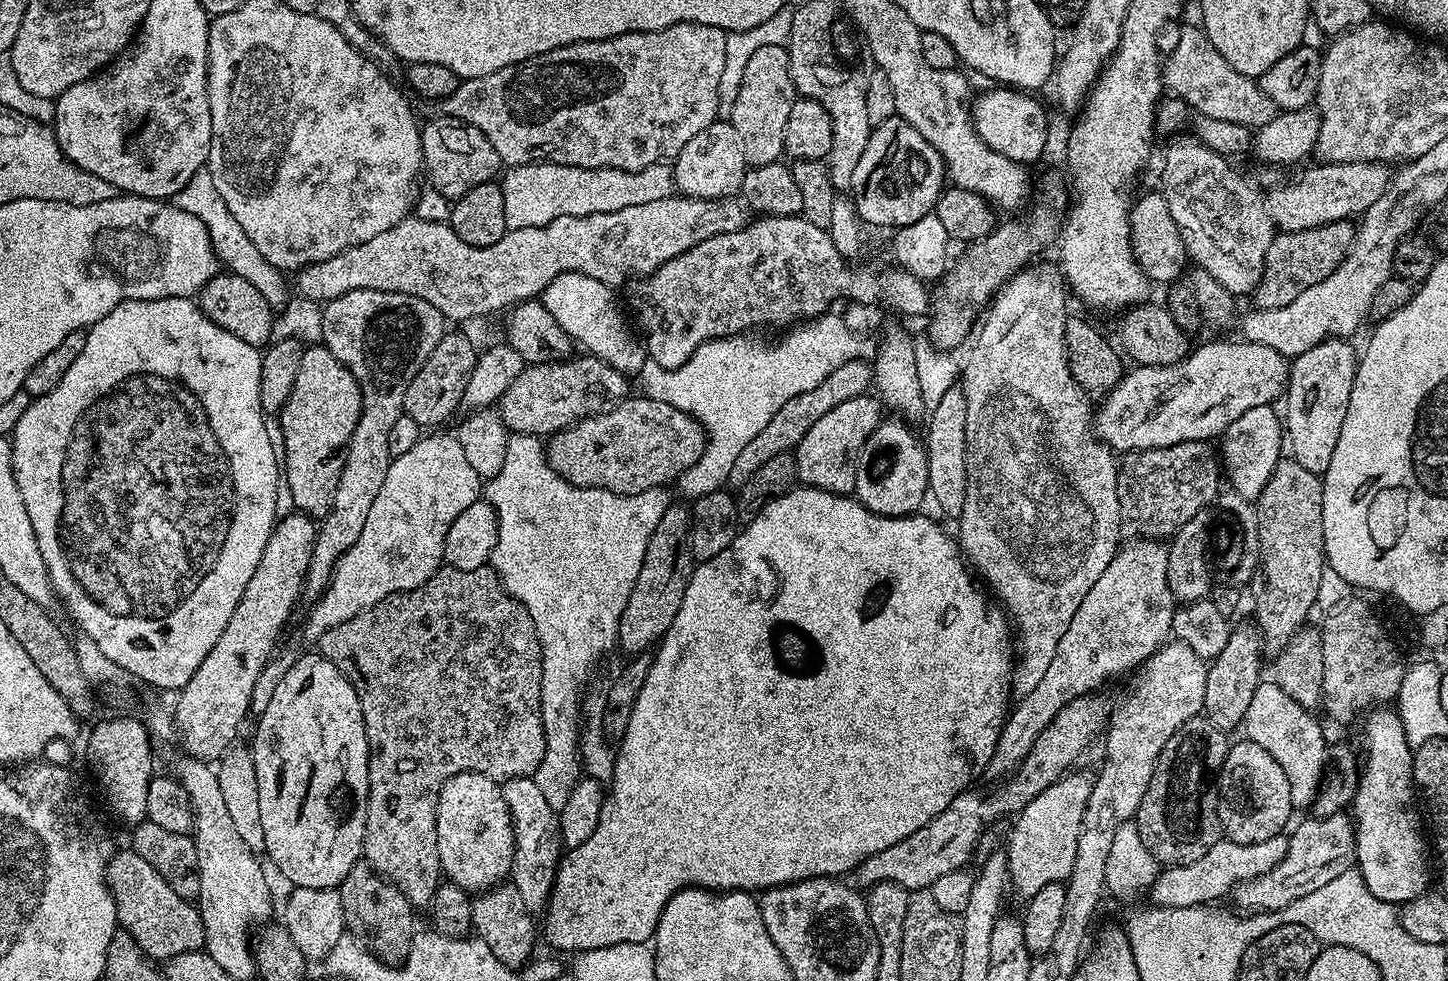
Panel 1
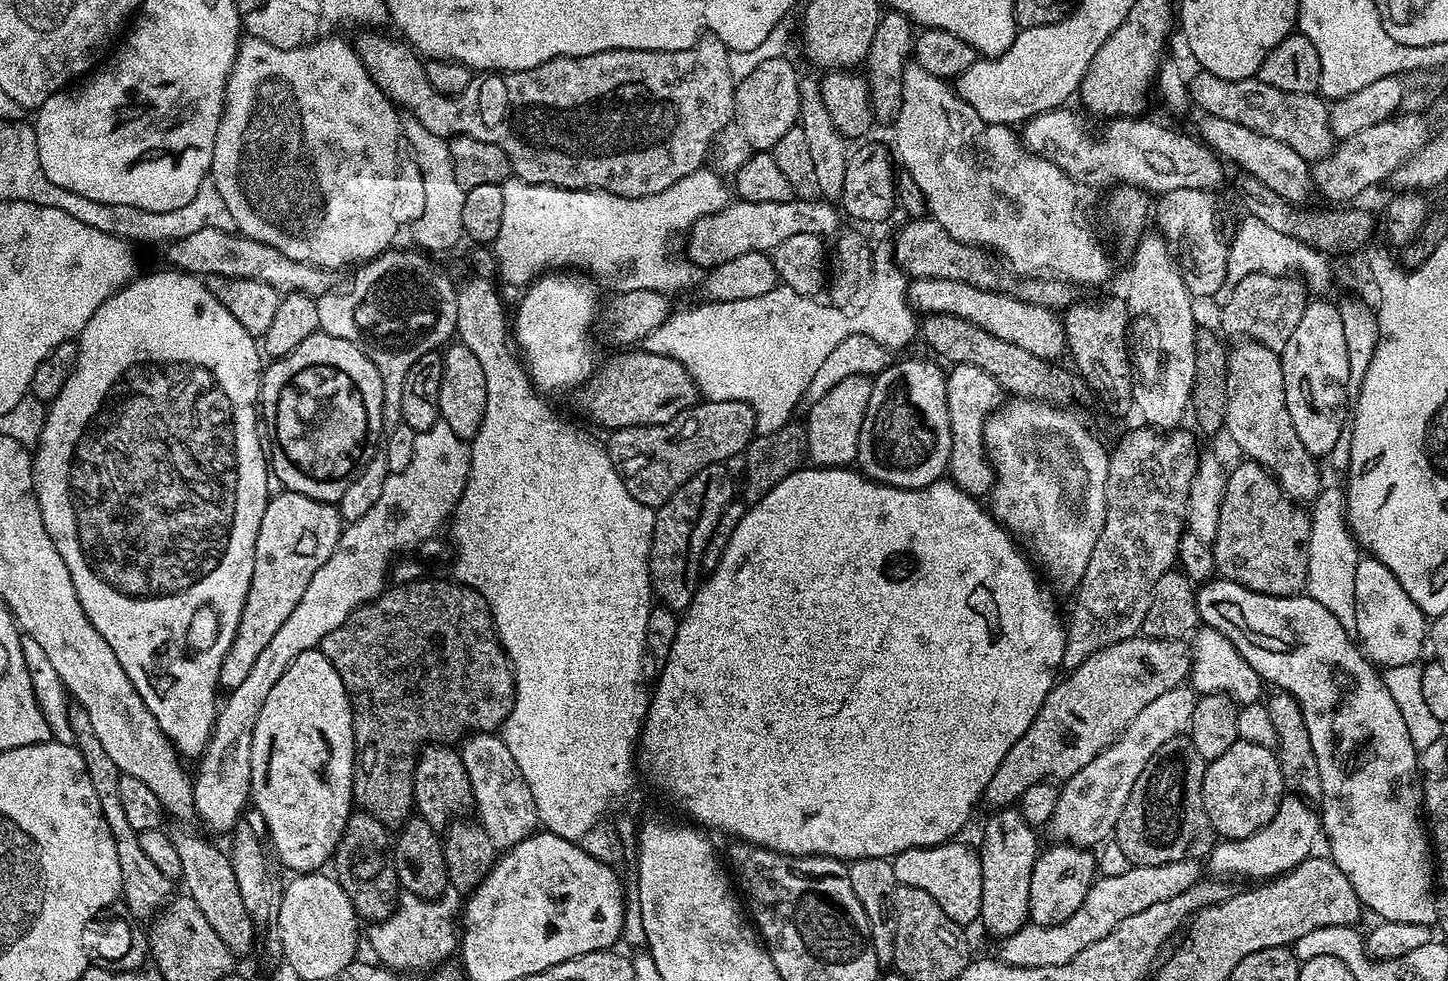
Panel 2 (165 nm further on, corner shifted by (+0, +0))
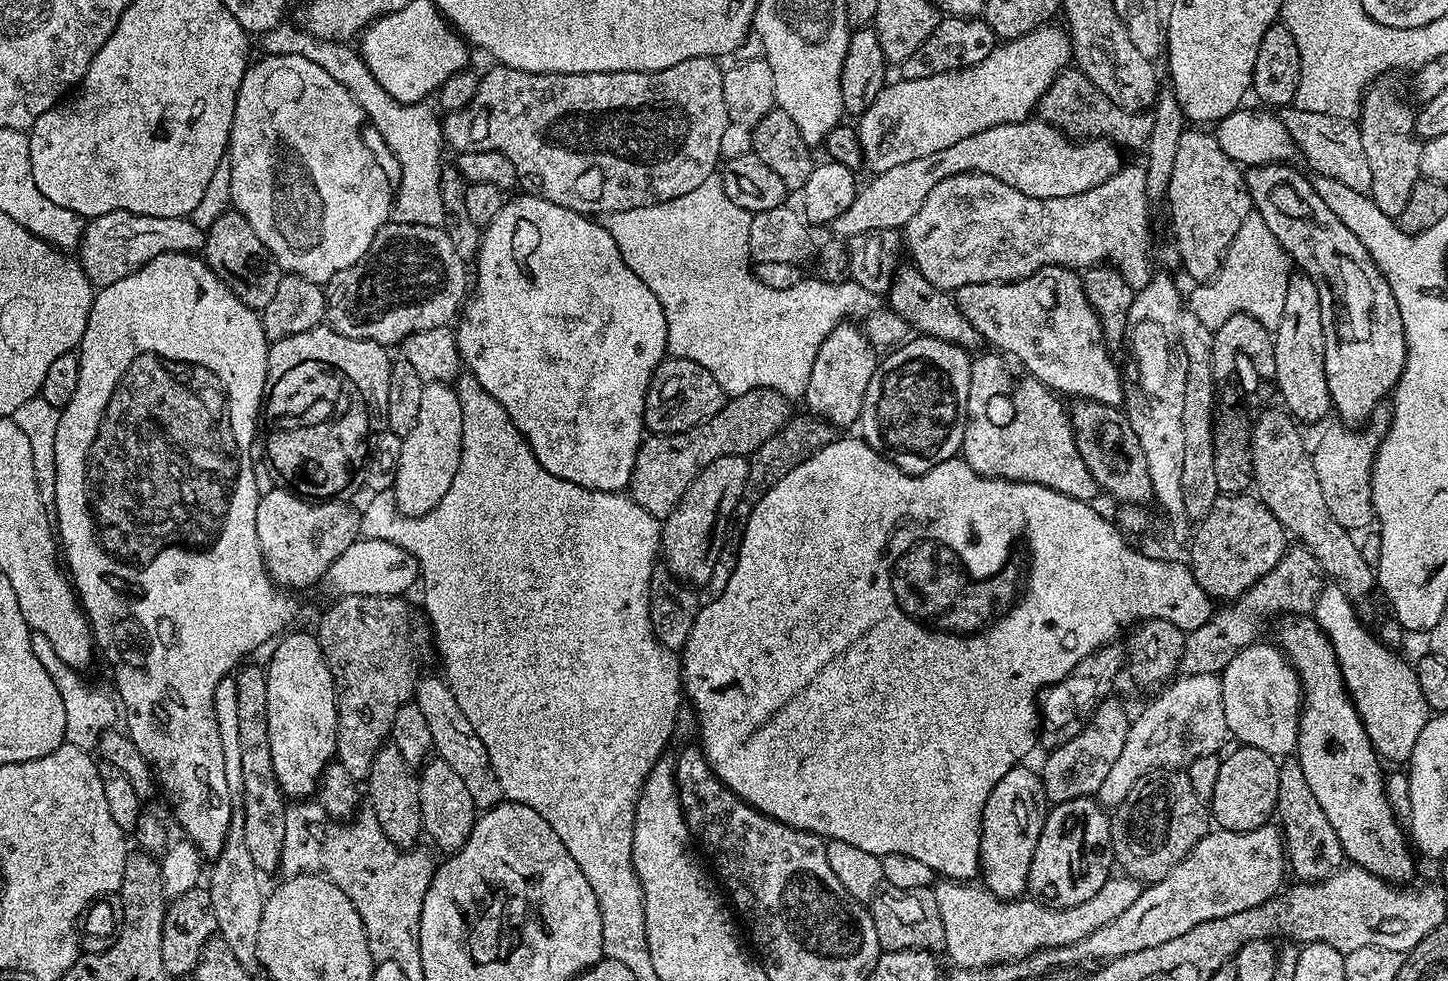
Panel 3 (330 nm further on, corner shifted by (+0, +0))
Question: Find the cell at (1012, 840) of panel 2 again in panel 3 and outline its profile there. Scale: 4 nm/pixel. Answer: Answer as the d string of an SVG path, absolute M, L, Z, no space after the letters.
M1017 766L1012 768L1006 774L1006 778L1002 778L1002 782L998 782L998 786L994 786L994 790L990 794L990 798L986 798L986 806L982 814L982 823L980 823L980 872L984 880L982 880L983 887L992 892L999 900L1014 900L1023 897L1028 892L1028 875L1030 874L1030 862L1034 858L1034 846L1038 846L1038 838L1042 834L1042 826L1044 825L1044 818L1049 811L1050 804L1045 799L1043 782L1035 771L1033 773L1030 769L1024 768L1028 766Z

